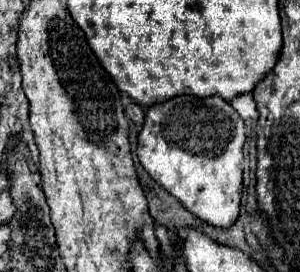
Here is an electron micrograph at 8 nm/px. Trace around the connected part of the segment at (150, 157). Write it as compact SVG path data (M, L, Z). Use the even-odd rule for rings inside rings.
M182 95L168 99L166 103L152 105L146 113L144 129L138 135L138 159L142 167L158 181L170 195L182 201L182 205L200 221L212 227L232 227L240 215L242 199L242 147L246 141L246 129L236 109L220 97L192 97Z

